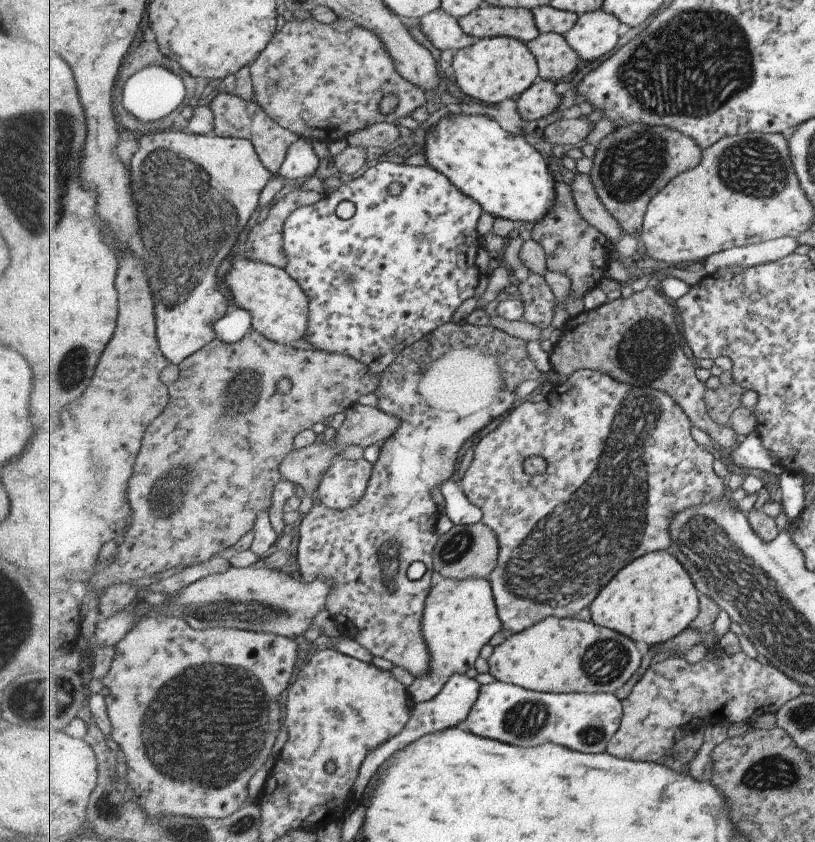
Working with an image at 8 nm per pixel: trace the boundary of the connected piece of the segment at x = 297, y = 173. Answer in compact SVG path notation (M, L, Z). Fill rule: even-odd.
M299 140L289 147L287 156L279 175L287 180L297 180L297 178L309 178L315 174L315 170L321 166L321 160L313 148L311 142Z

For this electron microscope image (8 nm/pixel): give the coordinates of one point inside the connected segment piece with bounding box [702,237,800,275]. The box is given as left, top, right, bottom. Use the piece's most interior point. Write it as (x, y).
(755, 254)

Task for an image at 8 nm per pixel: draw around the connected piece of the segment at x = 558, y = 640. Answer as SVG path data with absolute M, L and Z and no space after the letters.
M551 616L529 630L510 635L507 640L496 646L488 658L491 668L489 673L497 681L513 683L533 691L615 694L641 668L643 652L643 646L615 629L595 624L592 620L584 622L574 618Z

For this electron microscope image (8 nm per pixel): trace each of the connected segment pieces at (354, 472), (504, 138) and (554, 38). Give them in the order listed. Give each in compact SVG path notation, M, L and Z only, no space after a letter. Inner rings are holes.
M343 458L327 470L318 488L318 497L335 510L347 510L355 506L370 486L374 464L361 460L345 460Z
M447 114L427 130L427 136L423 146L427 157L427 165L439 170L449 177L449 180L461 190L471 196L473 200L482 204L484 212L488 212L495 218L507 218L509 220L535 222L547 216L551 212L558 199L555 178L549 172L548 162L545 162L543 154L533 148L533 142L521 132L512 134L503 130L503 126L487 115L481 114Z
M556 32L540 33L539 38L529 43L531 52L538 57L538 66L540 68L540 76L543 79L563 80L570 77L578 70L581 58L578 52L567 42L566 35Z

